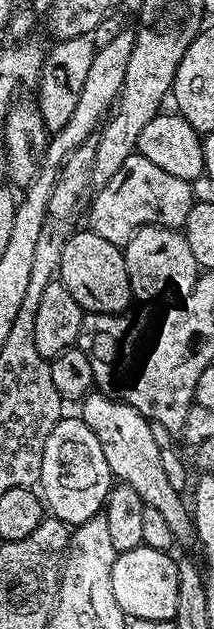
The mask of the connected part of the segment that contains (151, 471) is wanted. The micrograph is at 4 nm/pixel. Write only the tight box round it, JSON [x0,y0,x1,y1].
[81,393,196,544]

